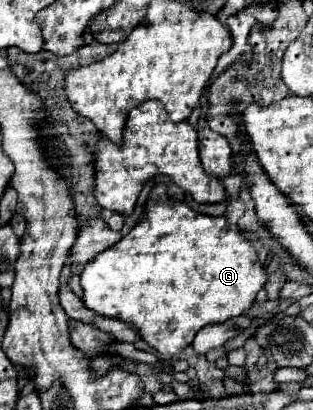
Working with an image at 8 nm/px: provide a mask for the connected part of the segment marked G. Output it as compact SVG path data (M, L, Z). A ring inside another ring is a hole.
M165 185L153 189L147 217L81 273L85 307L129 323L163 355L181 353L199 329L249 311L265 283L267 271L237 225L227 225L225 217L199 215L183 201L169 199Z

